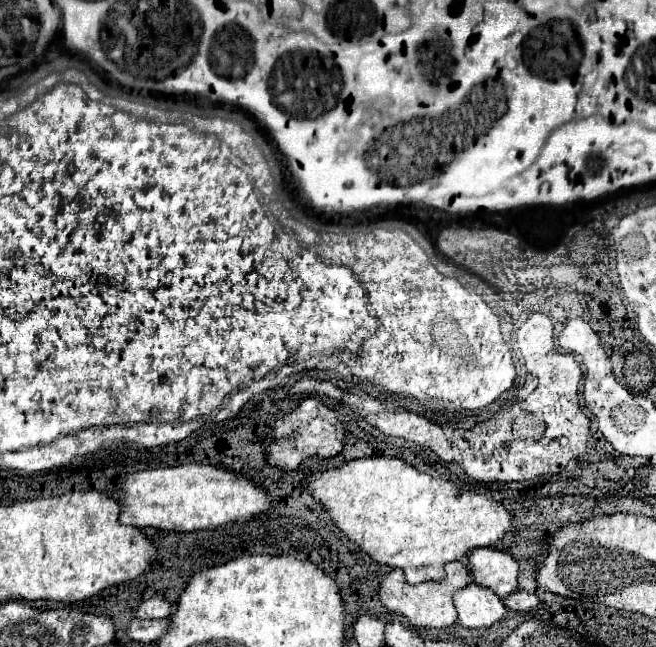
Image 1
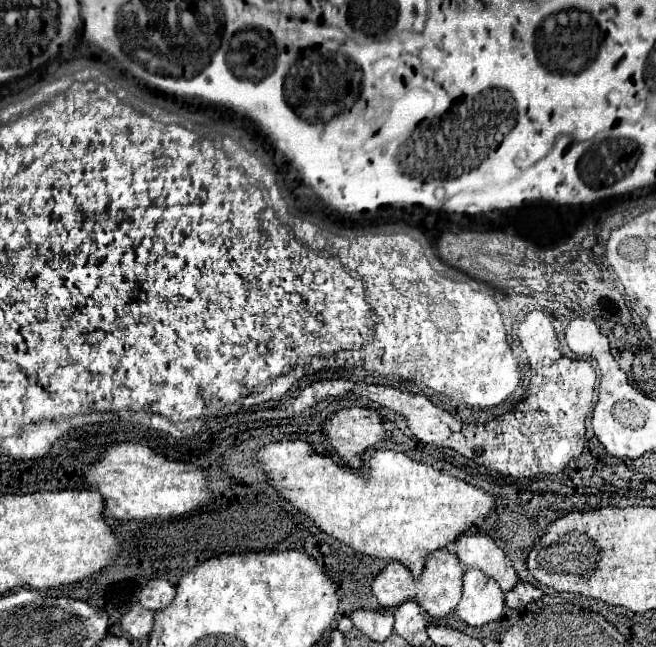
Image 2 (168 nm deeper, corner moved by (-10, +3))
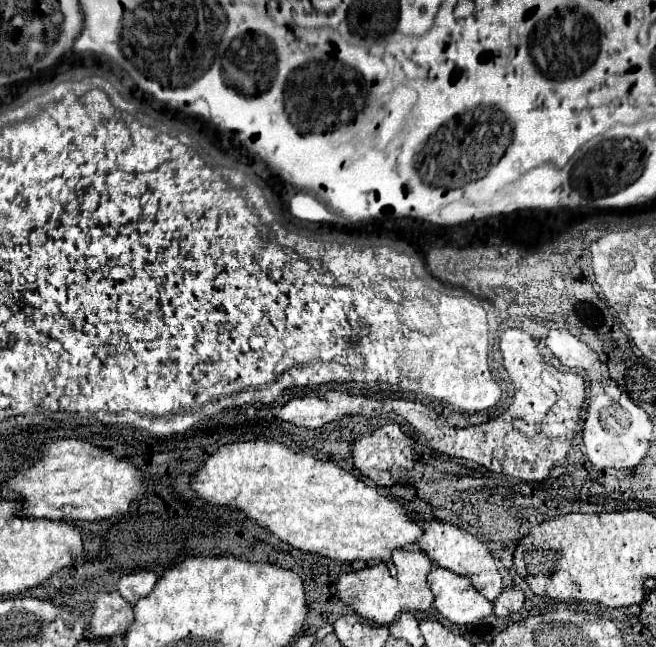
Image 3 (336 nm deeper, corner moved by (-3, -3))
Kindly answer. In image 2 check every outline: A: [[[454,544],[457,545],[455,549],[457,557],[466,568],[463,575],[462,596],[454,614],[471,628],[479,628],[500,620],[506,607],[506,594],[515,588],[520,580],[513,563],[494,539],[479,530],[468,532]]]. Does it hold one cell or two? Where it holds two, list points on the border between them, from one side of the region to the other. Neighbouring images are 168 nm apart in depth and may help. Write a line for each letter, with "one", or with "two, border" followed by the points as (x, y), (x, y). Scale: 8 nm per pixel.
A: two, border (466, 568), (479, 568), (506, 593)

